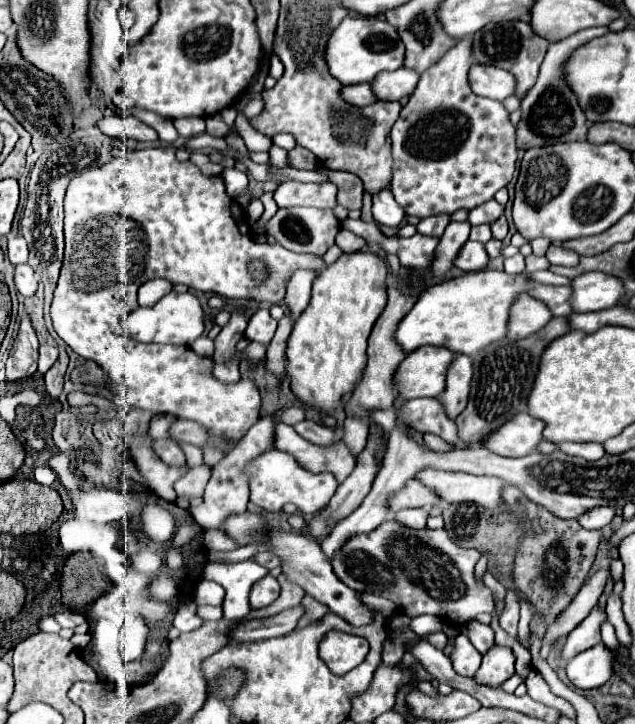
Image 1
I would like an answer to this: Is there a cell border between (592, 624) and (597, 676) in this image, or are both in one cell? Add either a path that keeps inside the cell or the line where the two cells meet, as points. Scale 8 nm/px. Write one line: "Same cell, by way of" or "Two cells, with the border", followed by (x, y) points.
Two cells, with the border (568, 661), (572, 660), (577, 654), (600, 644), (602, 641)

